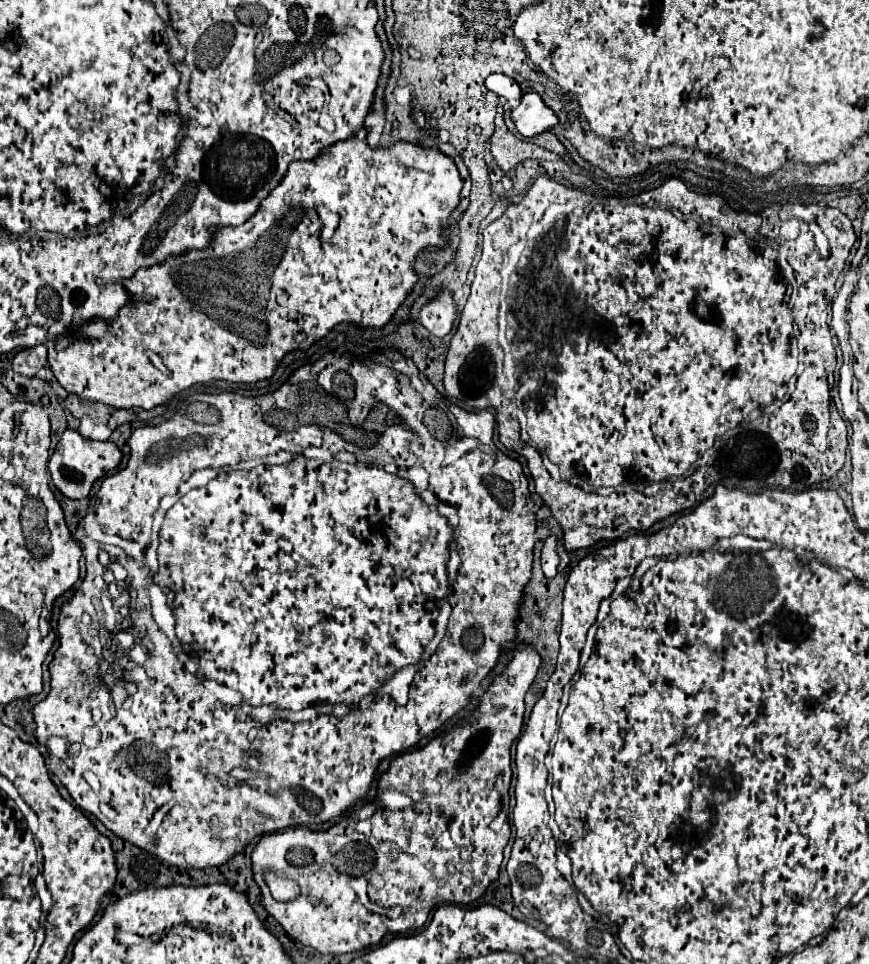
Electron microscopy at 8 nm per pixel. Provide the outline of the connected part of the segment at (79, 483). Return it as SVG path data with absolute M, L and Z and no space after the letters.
M67 430L57 446L57 452L51 456L49 460L49 474L51 480L55 484L55 488L71 498L71 500L79 500L79 498L87 498L91 492L91 486L97 478L103 478L109 470L117 468L121 462L123 454L121 450L111 442L93 442L93 440L85 440L79 432L75 430Z

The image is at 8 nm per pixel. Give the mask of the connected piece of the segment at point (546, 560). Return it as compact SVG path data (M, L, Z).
M551 536L551 542L547 542L547 546L542 548L541 551L541 567L544 572L545 578L553 578L557 574L557 564L559 564L559 556L555 552L557 548L557 538Z

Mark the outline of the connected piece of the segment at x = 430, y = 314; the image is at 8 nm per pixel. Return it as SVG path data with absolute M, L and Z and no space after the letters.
M447 290L441 292L437 298L429 300L429 304L425 304L421 310L421 324L439 338L449 334L449 330L453 328L453 320L455 320L453 302L455 300L451 298L451 294Z

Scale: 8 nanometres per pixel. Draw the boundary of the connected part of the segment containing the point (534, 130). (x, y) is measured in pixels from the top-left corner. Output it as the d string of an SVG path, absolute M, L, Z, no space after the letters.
M527 92L521 96L519 106L511 112L511 120L517 126L519 134L525 138L533 138L559 124L555 112L549 106L545 106L541 96L535 92Z

